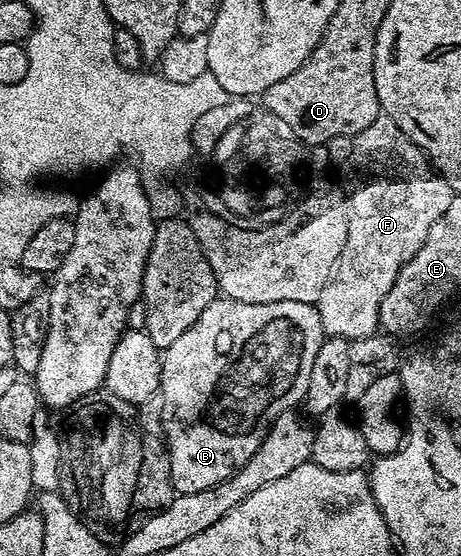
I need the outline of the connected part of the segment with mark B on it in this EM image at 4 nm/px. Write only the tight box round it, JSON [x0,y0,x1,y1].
[160,297,326,495]

